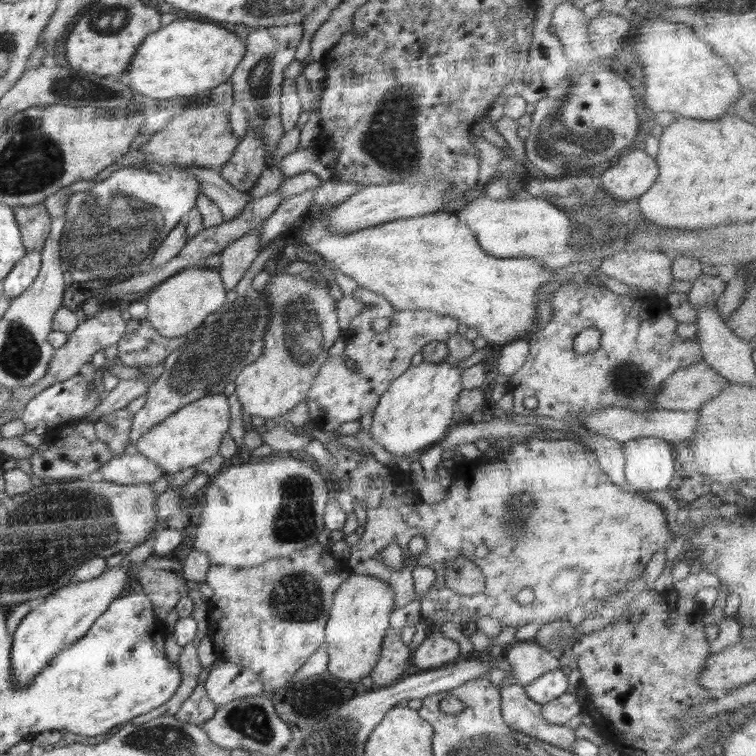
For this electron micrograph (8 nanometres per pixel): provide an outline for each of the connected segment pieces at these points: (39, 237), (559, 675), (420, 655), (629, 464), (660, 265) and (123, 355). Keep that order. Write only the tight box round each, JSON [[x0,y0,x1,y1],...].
[[12,204,51,251],[523,669,568,705],[411,630,463,670],[623,437,674,492],[600,250,674,298],[116,318,186,367]]

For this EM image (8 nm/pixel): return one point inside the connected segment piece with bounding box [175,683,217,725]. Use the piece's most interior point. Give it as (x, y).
(197, 708)

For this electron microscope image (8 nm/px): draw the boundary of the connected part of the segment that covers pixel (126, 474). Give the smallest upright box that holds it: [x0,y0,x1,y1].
[99,452,163,485]

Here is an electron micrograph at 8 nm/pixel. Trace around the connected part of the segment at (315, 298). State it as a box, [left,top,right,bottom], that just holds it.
[233,273,343,423]

